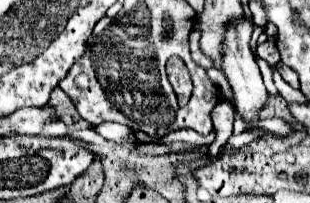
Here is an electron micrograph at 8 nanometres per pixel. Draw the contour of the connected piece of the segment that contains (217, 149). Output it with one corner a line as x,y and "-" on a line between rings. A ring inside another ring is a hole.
227,99
219,101
219,103
215,105
215,109
213,109
213,113
211,113
211,119
213,119
213,125
215,125
217,137
215,137
215,141
209,145
209,155
215,157
215,155
221,153
221,149
225,147
227,139
229,139
231,133
233,133
233,121
235,121
235,109
233,109
233,105
231,105

